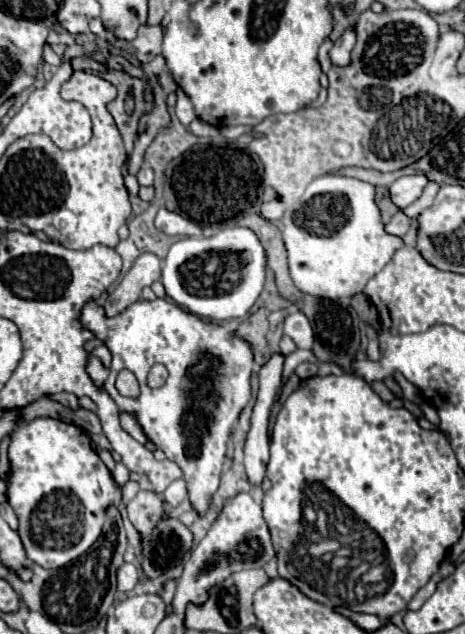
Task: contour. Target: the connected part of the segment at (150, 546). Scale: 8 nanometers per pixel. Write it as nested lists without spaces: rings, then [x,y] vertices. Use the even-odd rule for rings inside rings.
[[[140,490],[136,494],[136,498],[128,502],[128,518],[142,536],[142,570],[148,578],[158,578],[158,576],[166,574],[172,566],[178,566],[182,562],[182,556],[188,550],[192,550],[192,546],[194,546],[192,530],[176,518],[166,518],[162,500],[150,490]],[[166,528],[174,528],[174,534],[172,534],[172,530],[170,530],[170,534],[166,534],[168,532]]]

